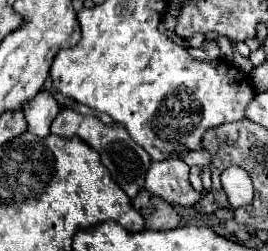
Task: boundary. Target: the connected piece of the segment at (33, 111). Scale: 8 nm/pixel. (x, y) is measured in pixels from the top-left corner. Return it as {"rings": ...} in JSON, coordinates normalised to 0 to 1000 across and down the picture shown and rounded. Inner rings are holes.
{"rings":[[[149,367],[142,382],[127,382],[112,406],[90,414],[82,430],[97,486],[104,486],[104,526],[172,550],[187,534],[187,494],[194,478],[216,462],[224,422],[216,406],[194,390],[194,375],[179,367]]]}

